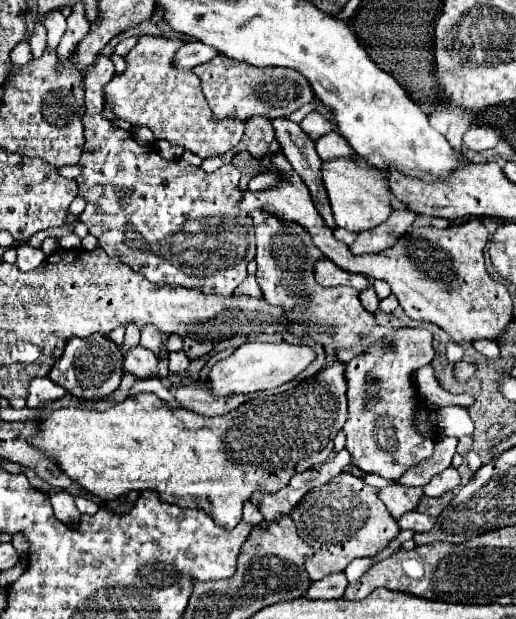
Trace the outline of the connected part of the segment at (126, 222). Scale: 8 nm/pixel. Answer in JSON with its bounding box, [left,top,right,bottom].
[79,55,255,297]

